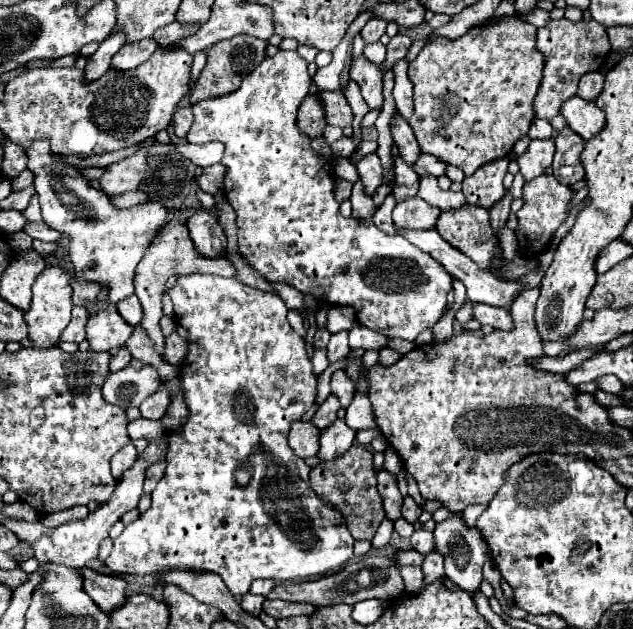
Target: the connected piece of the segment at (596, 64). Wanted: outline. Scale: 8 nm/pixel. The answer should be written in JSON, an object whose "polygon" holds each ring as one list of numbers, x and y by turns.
{"polygon":[[565,18,547,22,547,26,539,28,535,48,545,56,543,80,535,98,535,116,545,120,559,116,563,102,577,94,579,78,591,70,601,70,611,52,605,26,599,26,595,20,569,22]]}

